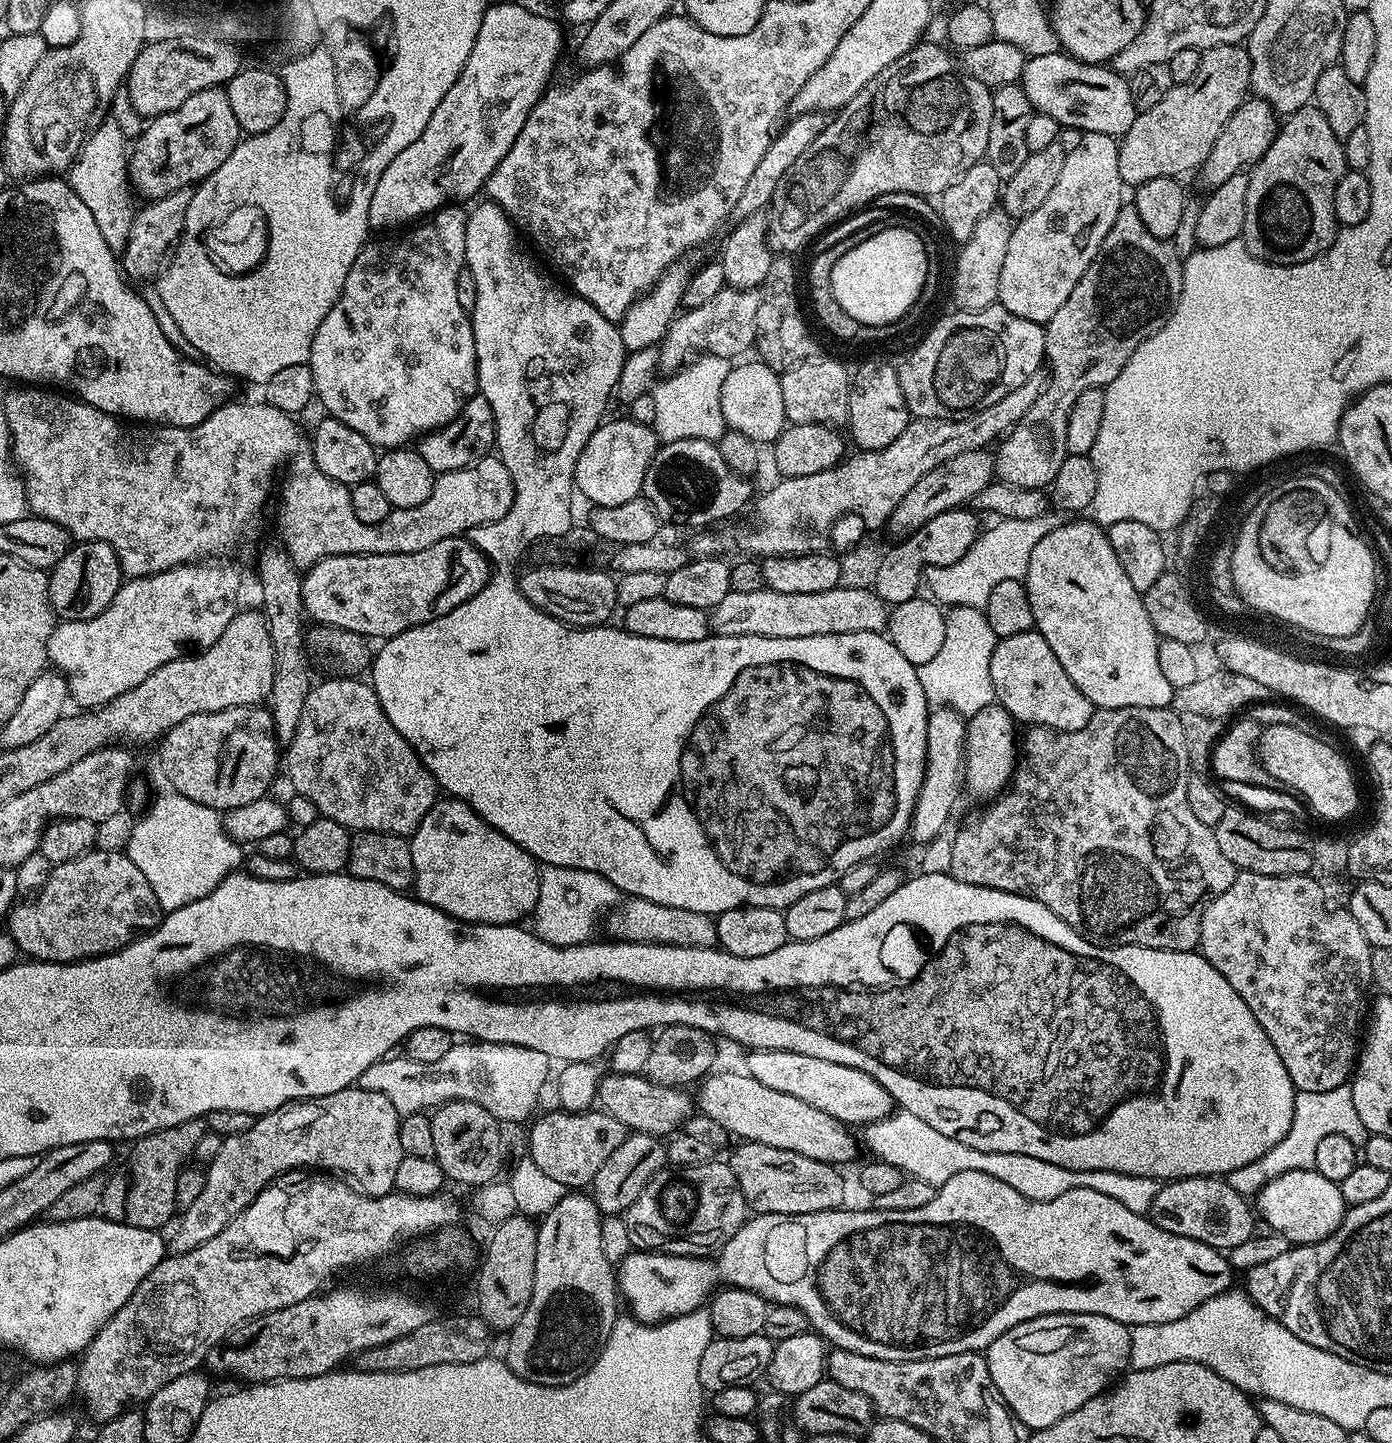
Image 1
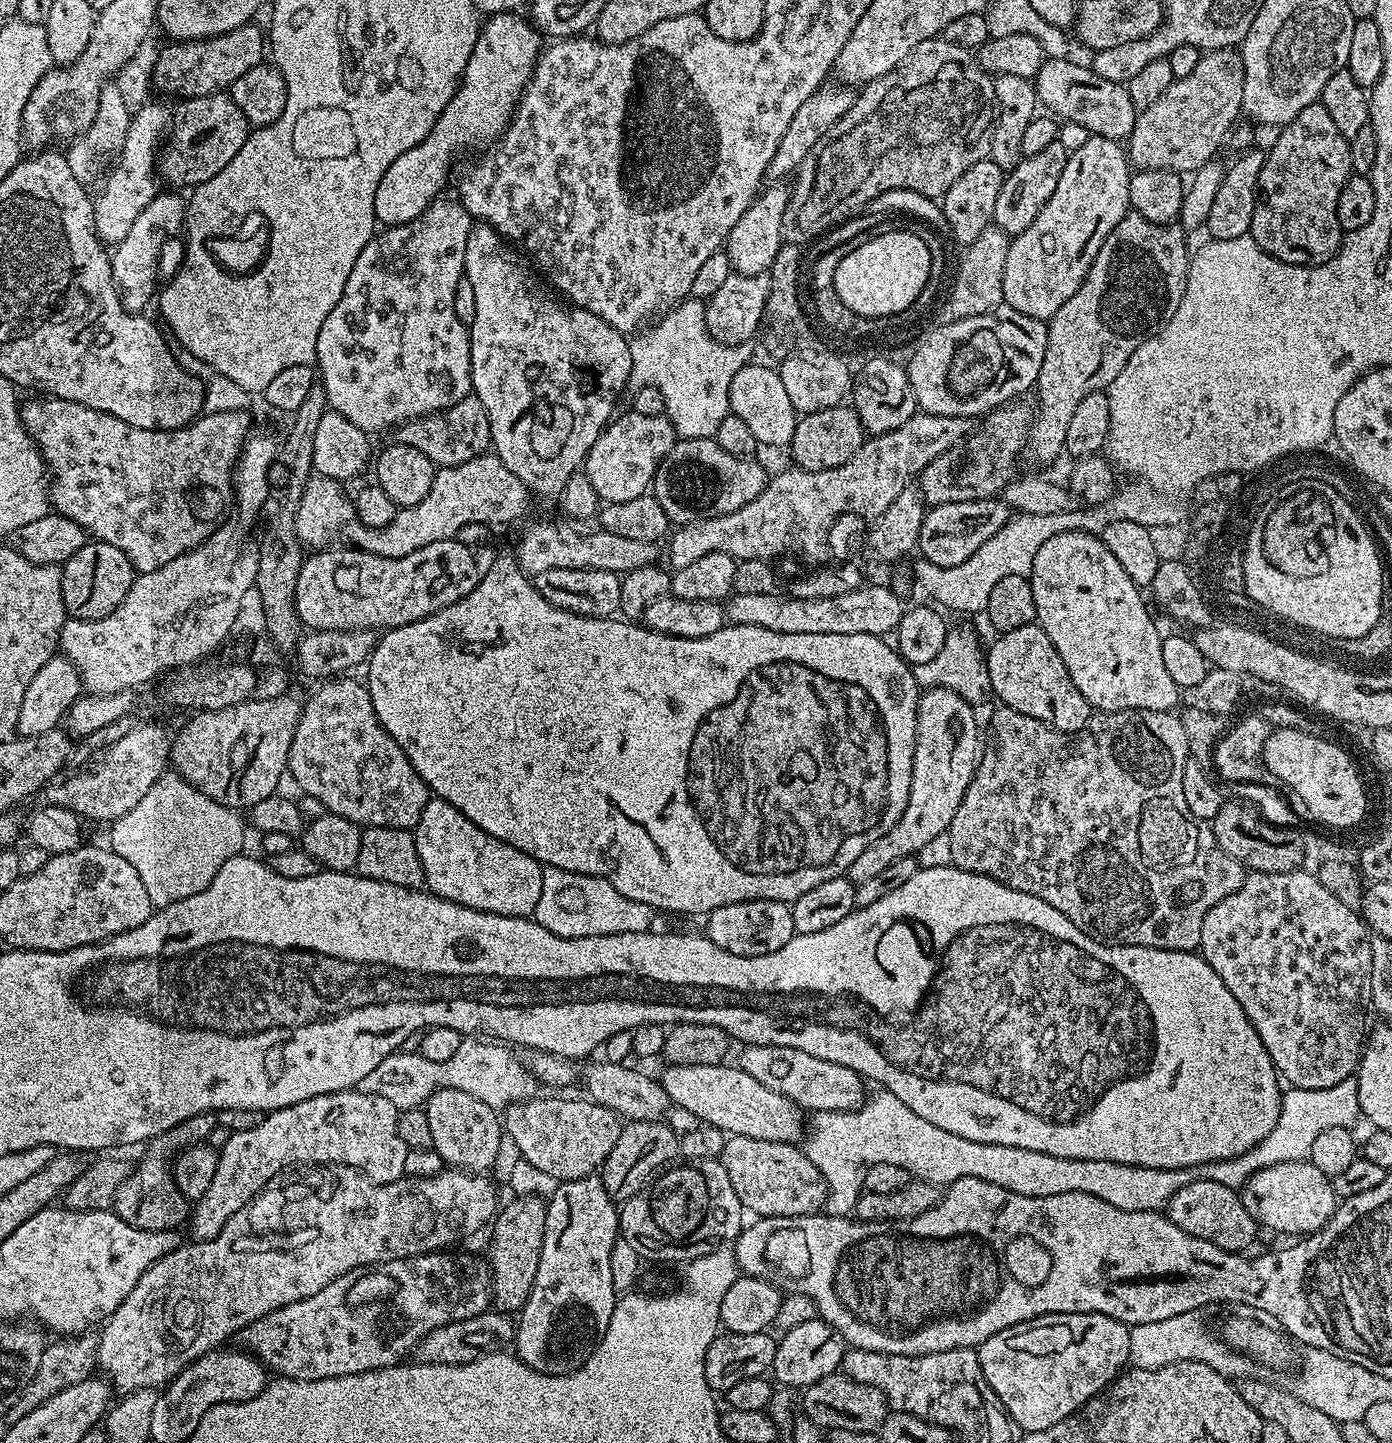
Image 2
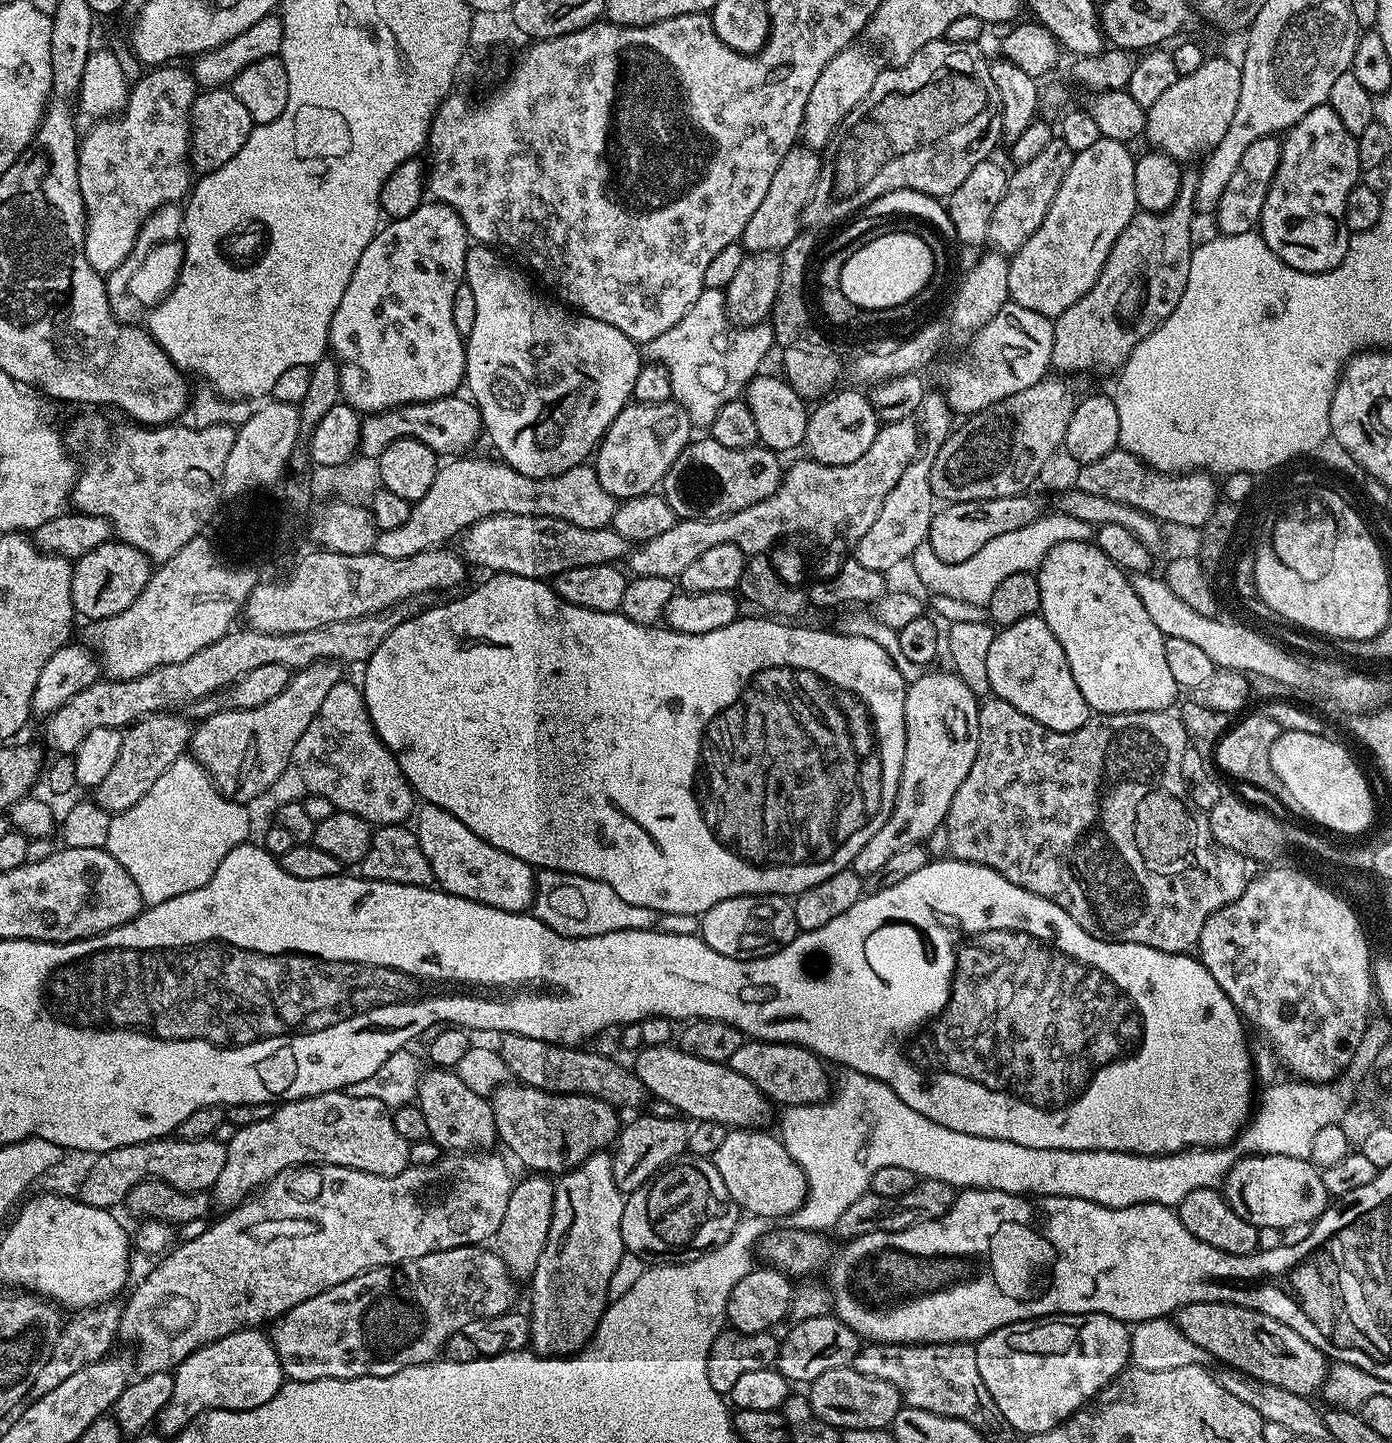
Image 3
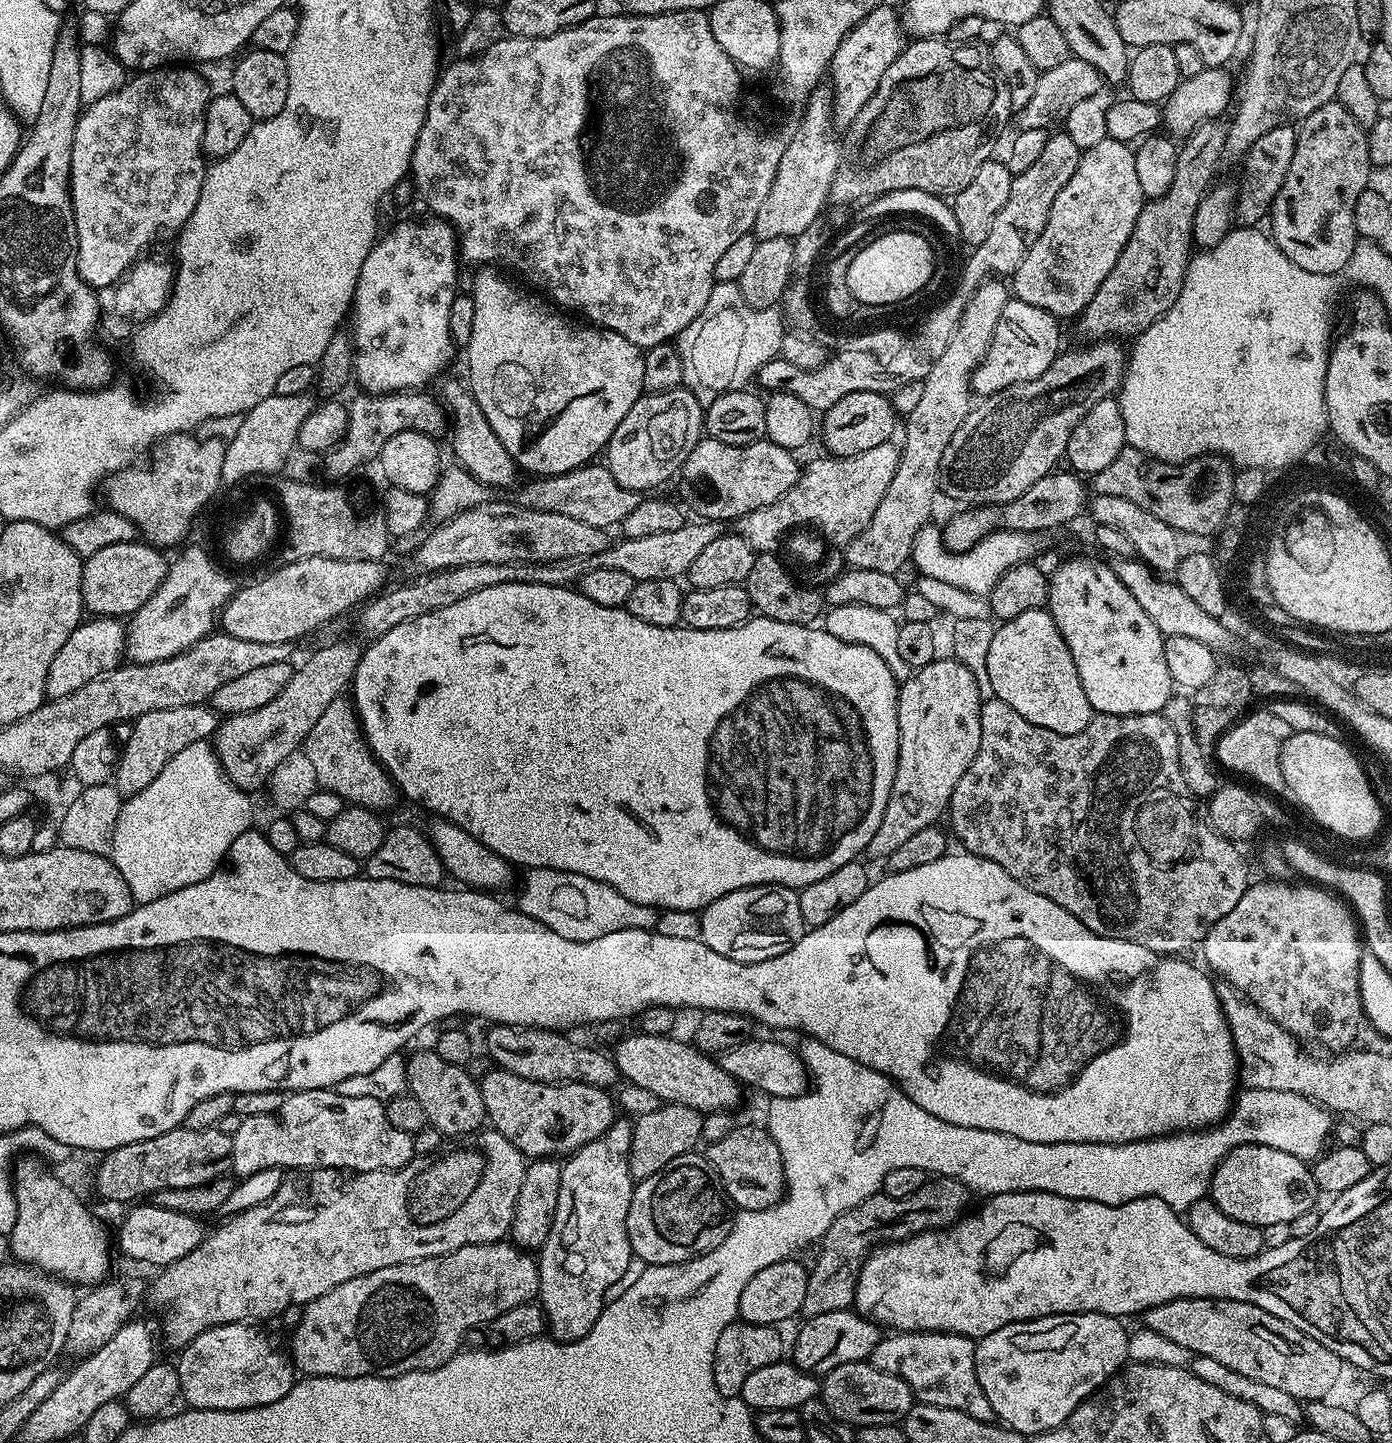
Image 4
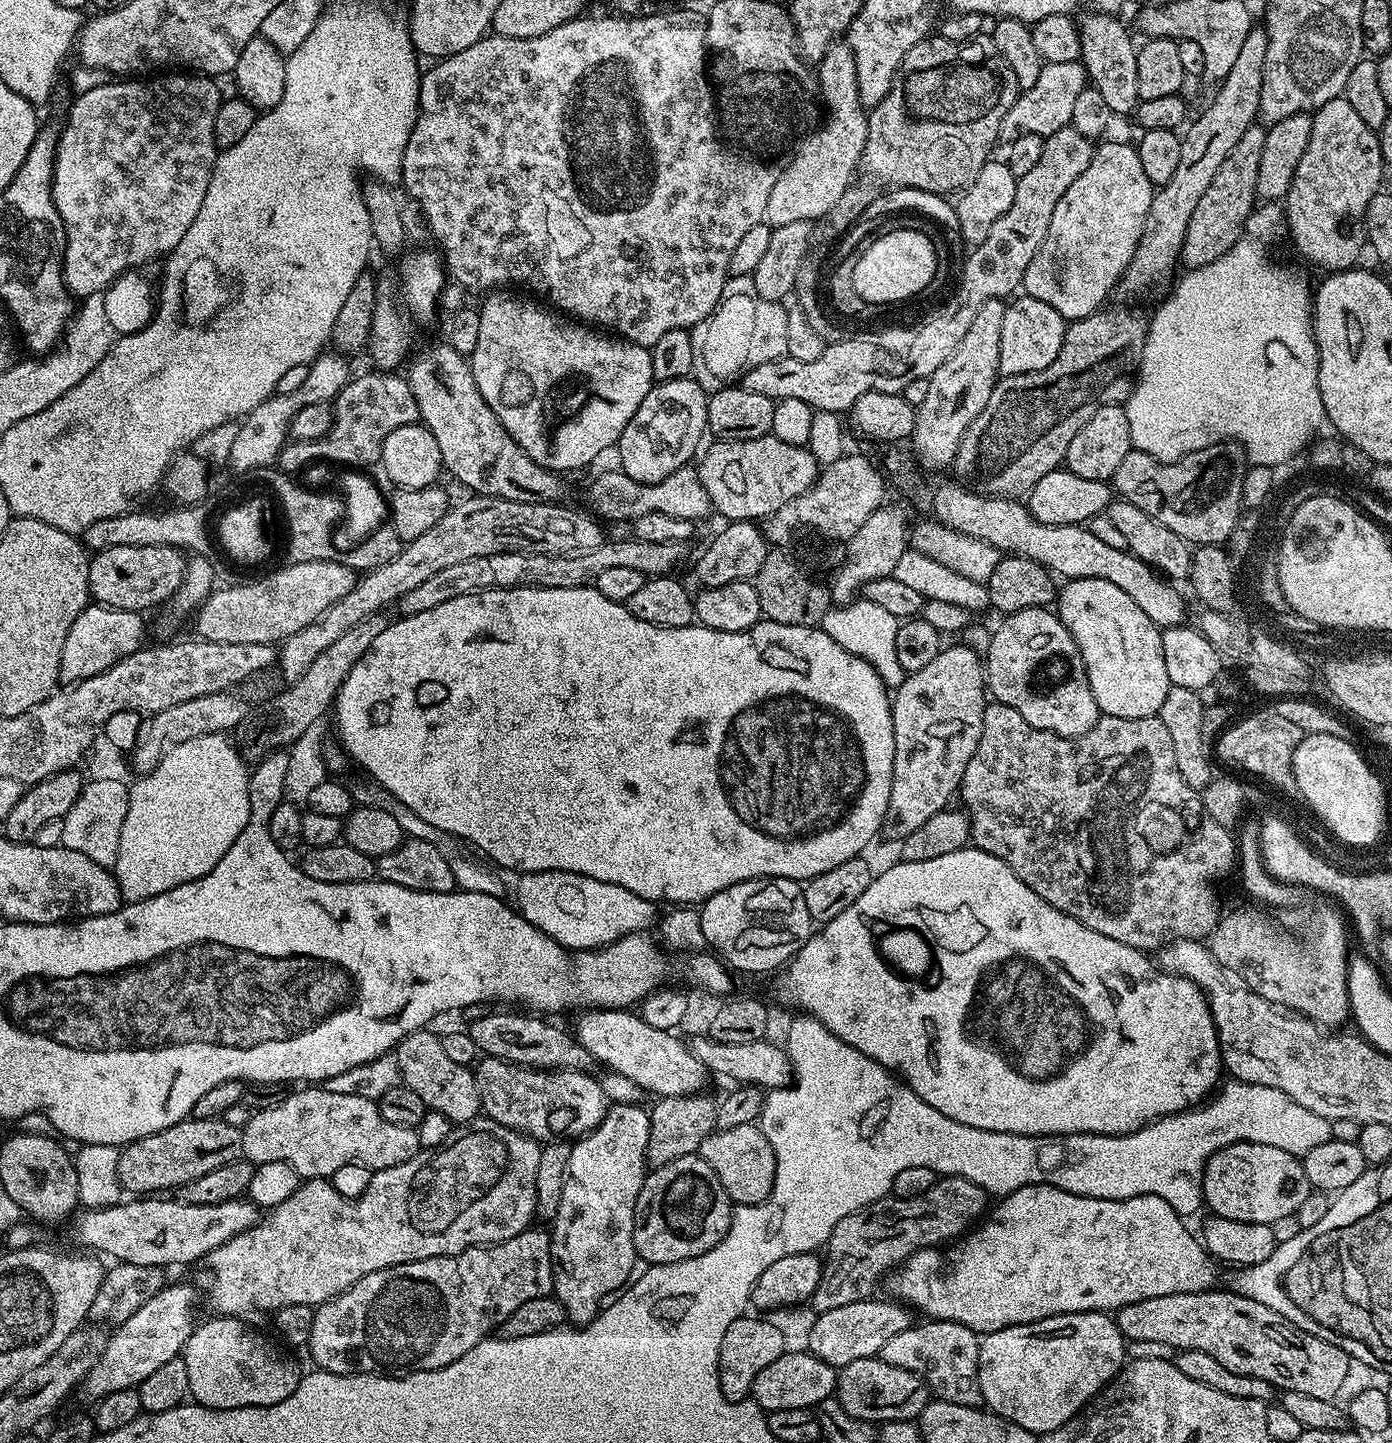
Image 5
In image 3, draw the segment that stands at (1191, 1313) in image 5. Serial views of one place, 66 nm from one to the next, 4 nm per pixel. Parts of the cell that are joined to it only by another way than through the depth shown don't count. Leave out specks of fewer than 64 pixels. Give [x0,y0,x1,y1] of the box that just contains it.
[1174,1302,1330,1397]

